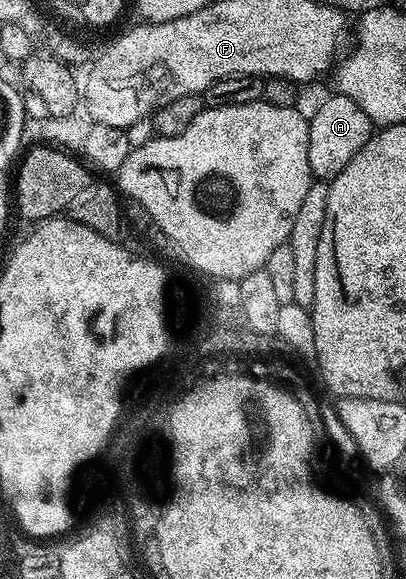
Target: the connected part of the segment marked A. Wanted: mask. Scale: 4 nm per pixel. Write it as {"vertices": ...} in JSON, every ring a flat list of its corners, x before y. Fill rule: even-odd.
{"vertices":[[333,95,308,116,308,166,311,177,322,182,329,182,336,174,340,174,340,170,344,170,344,166,348,166,348,162,360,154,364,142,368,142,368,138,376,131,374,121,364,114,364,110,360,110,360,106,356,106,356,102,352,102,352,98]]}

